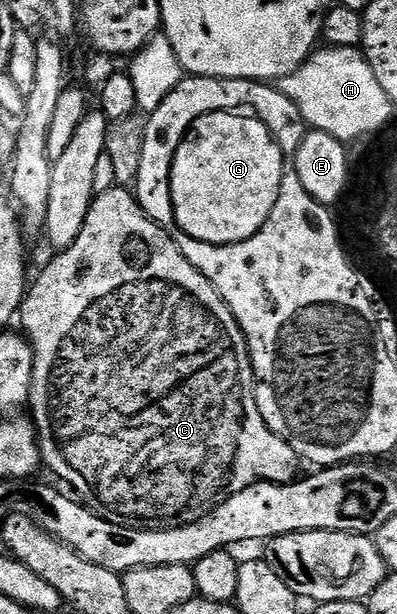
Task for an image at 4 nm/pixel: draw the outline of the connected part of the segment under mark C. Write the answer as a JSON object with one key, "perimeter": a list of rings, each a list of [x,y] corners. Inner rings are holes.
{"perimeter":[[[114,186],[106,192],[96,193],[87,222],[83,230],[79,230],[79,238],[75,238],[70,248],[58,251],[56,255],[38,276],[36,273],[35,283],[26,291],[19,324],[33,346],[35,370],[29,404],[33,408],[31,419],[37,430],[37,441],[41,444],[43,464],[62,480],[62,485],[70,484],[82,501],[104,510],[110,517],[125,522],[144,522],[154,528],[178,528],[209,516],[213,509],[227,502],[227,498],[239,494],[239,490],[247,490],[247,486],[258,482],[292,484],[298,479],[300,472],[297,471],[303,467],[301,457],[287,440],[269,429],[267,422],[263,422],[263,414],[259,414],[249,341],[239,322],[215,286],[211,286],[209,280],[187,262],[172,235],[143,211],[128,187]]]}

